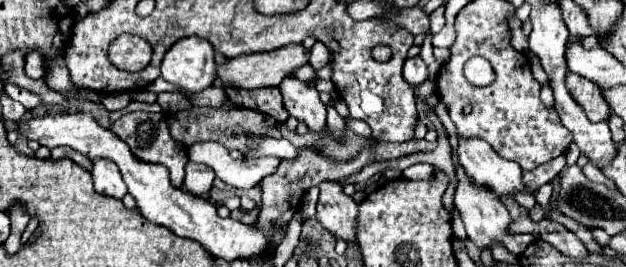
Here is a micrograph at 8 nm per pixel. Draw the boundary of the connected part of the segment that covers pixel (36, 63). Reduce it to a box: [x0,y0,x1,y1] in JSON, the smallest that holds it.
[25,51,45,79]

